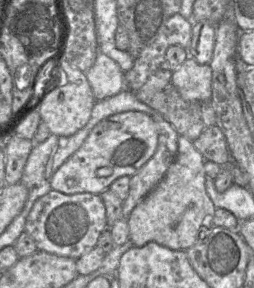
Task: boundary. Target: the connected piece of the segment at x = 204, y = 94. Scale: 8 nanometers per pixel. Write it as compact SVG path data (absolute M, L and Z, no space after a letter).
M189 57L172 74L171 84L189 102L209 101L212 97L212 70Z

